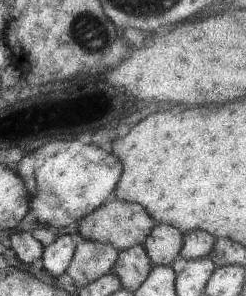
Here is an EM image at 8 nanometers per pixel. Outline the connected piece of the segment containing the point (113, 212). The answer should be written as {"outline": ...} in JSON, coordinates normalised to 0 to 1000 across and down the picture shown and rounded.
{"outline":[[[451,666],[394,706],[346,726],[313,760],[313,791],[333,807],[370,807],[411,824],[447,824],[463,841],[500,845],[553,824],[577,824],[634,760],[585,703],[561,689],[533,689]]]}

